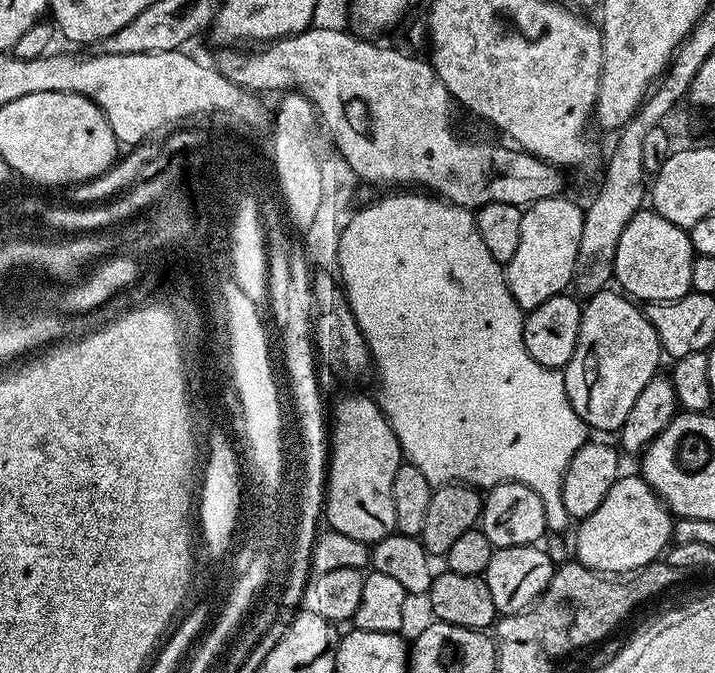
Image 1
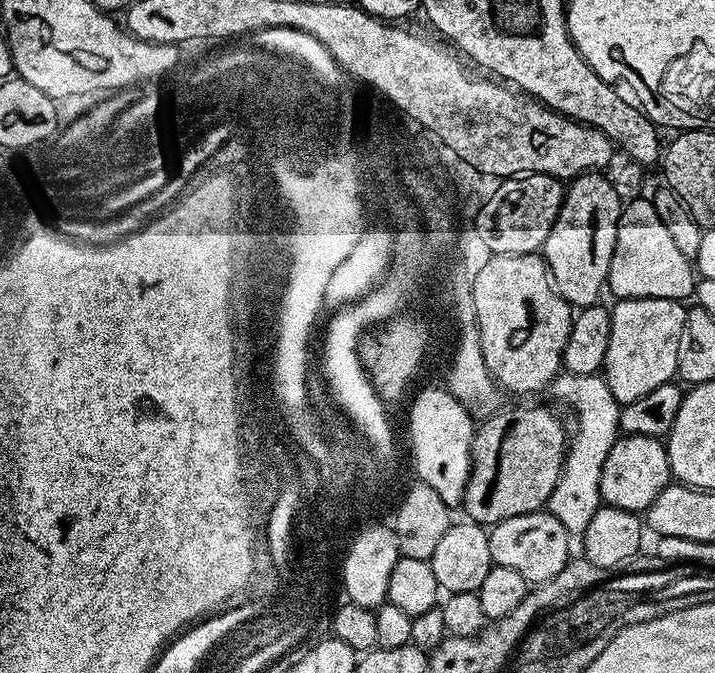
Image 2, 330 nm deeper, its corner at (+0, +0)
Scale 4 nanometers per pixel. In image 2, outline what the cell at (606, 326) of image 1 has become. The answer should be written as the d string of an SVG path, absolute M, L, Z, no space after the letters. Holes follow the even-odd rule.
M620 298L615 303L610 308L610 346L606 346L602 375L610 394L623 406L677 375L678 346L688 308L670 298Z

